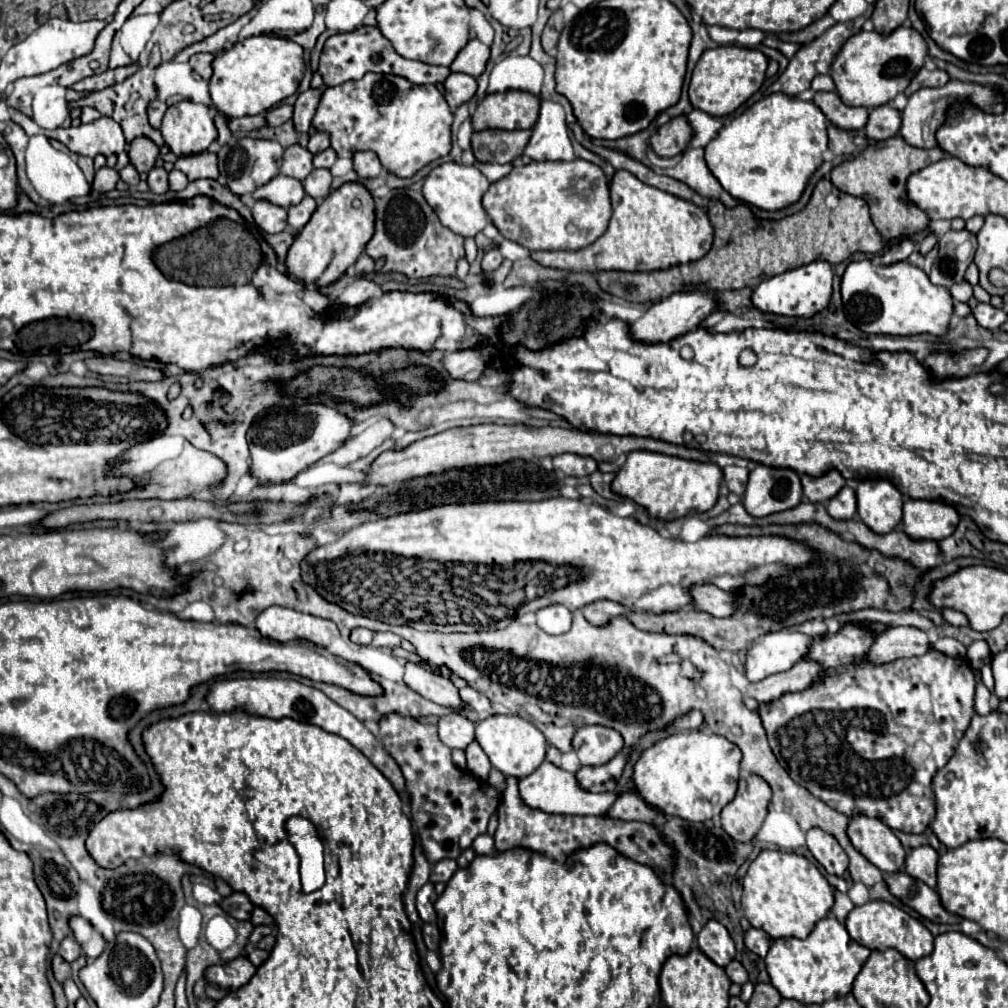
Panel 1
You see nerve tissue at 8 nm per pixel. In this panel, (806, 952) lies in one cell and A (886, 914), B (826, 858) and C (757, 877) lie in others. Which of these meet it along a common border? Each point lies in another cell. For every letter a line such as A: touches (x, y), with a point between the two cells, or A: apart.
A: touches (855, 940)
B: apart
C: touches (802, 938)

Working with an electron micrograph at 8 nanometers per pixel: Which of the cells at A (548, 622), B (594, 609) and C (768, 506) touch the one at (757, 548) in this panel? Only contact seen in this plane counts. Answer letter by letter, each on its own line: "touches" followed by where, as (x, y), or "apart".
A: touches (556, 603)
B: touches (608, 600)
C: apart

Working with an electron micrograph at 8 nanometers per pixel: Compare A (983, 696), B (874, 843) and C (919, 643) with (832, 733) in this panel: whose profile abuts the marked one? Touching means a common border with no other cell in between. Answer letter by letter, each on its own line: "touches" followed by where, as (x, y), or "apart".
A: touches (974, 692)
B: touches (874, 817)
C: touches (888, 662)

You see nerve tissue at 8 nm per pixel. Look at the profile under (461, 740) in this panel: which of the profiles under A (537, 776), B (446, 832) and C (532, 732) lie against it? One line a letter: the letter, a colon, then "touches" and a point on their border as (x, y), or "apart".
A: apart
B: touches (440, 739)
C: touches (474, 731)

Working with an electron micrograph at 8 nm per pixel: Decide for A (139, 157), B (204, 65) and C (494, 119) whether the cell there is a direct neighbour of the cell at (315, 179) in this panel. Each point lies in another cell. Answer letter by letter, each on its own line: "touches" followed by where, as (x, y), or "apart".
A: apart
B: apart
C: apart

